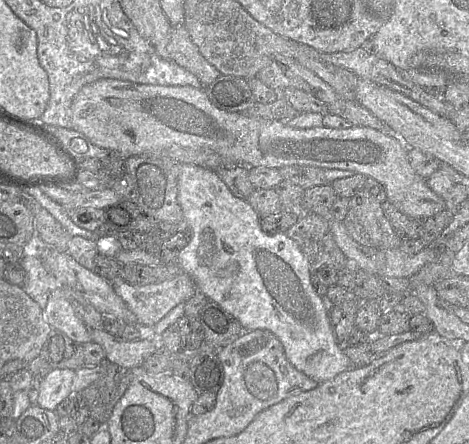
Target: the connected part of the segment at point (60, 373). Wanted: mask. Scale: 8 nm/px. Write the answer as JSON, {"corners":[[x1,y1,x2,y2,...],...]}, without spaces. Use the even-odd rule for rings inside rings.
{"corners":[[67,368,52,369,41,381,37,405,55,410,63,400,70,397,75,370]]}

